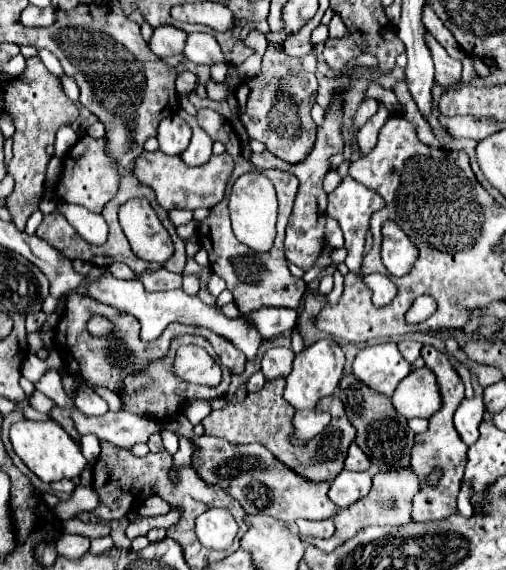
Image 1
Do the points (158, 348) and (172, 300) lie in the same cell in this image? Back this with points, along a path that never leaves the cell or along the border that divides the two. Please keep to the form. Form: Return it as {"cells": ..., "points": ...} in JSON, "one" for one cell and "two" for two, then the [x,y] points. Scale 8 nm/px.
{"cells":"two","points":[[152,341],[160,337],[160,335],[166,330],[167,327]]}

